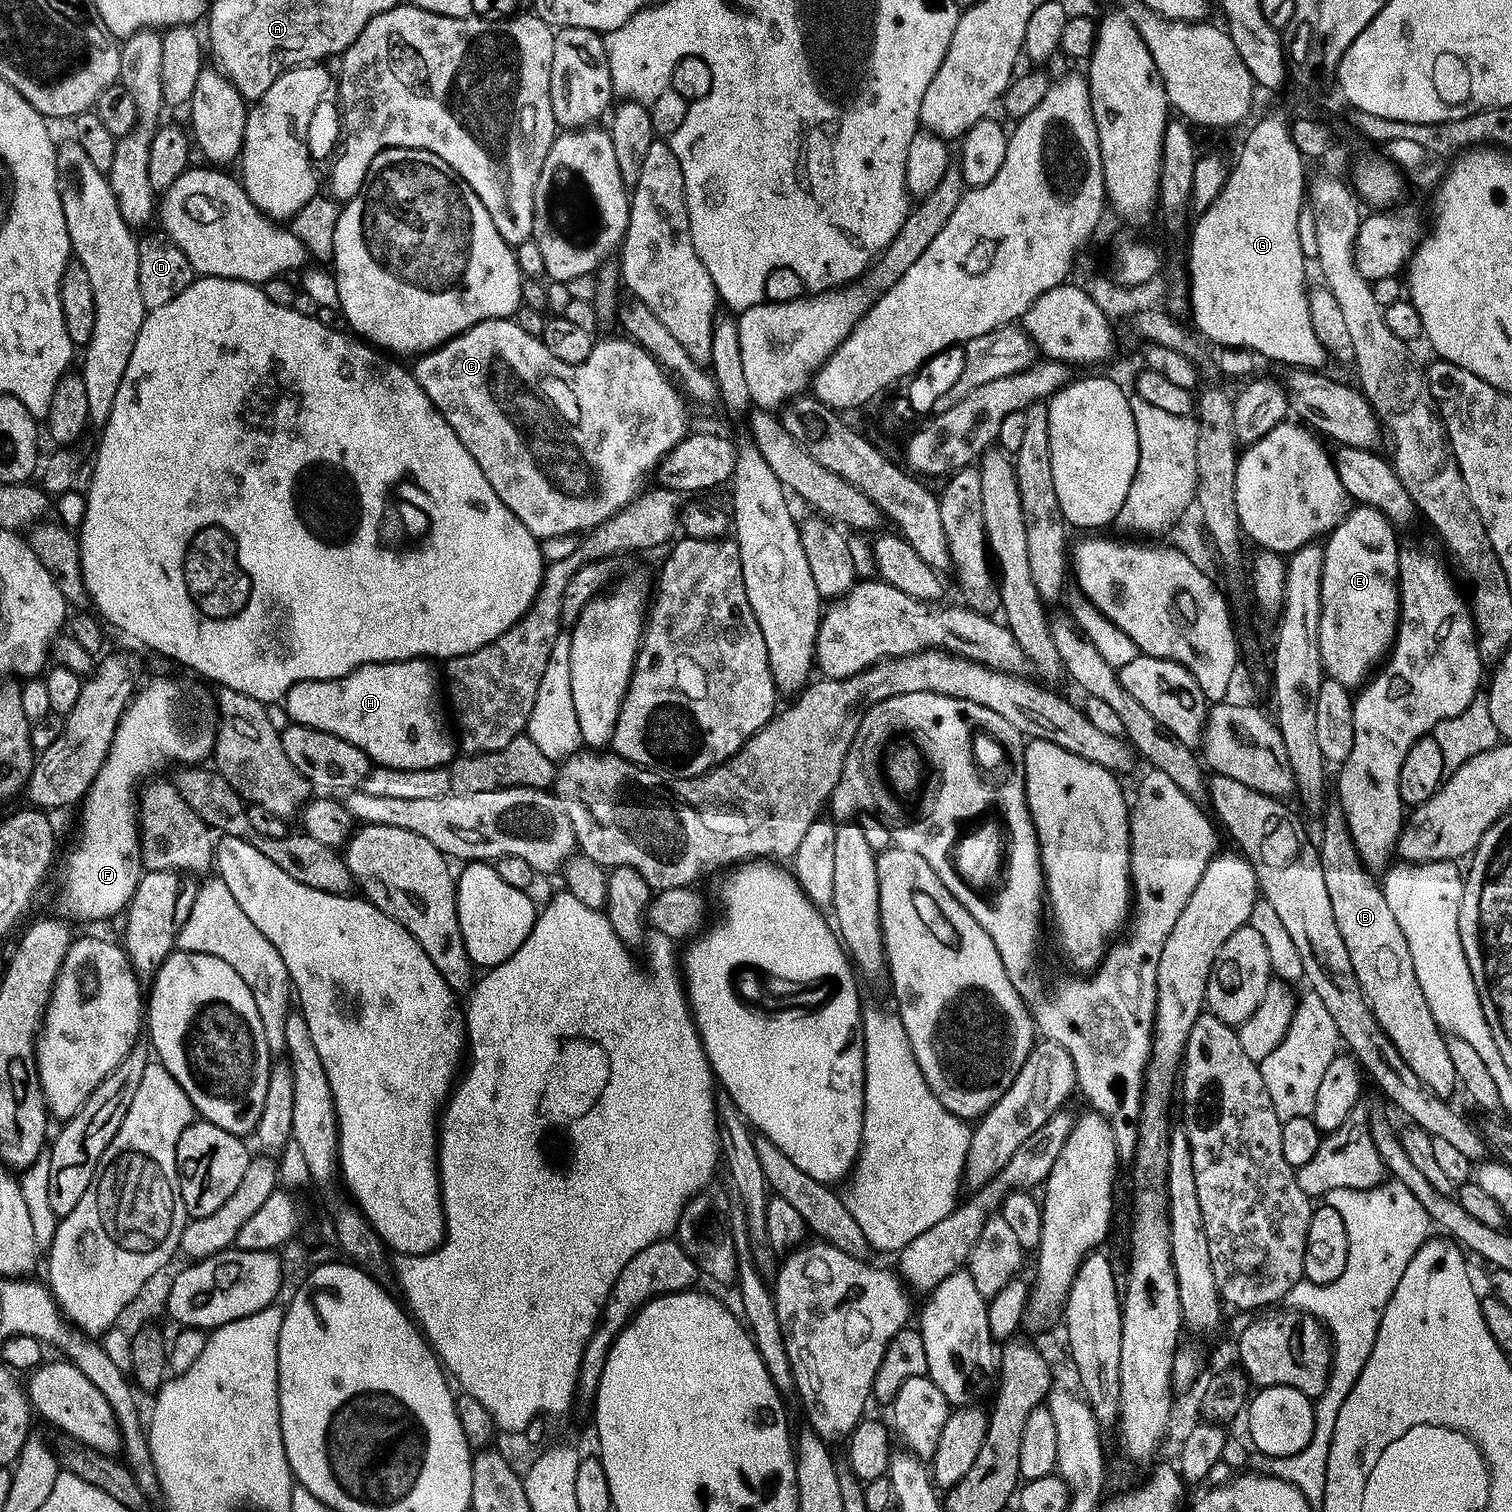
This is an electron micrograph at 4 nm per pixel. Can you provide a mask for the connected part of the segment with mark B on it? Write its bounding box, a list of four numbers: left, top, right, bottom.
[1318,802,1458,1097]

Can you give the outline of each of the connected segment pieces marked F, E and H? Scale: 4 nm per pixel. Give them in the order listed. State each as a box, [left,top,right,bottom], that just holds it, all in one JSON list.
[[60,676,218,921],[1318,506,1402,690],[282,658,458,770]]

